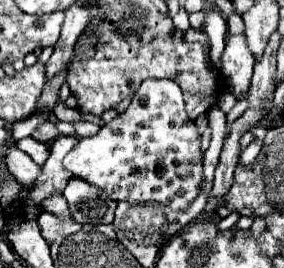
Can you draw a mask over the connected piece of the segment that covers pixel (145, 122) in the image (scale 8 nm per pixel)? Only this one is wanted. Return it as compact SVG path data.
M148 79L140 85L134 93L130 107L114 117L108 125L100 127L100 131L92 137L80 139L76 147L66 155L64 165L76 177L100 187L108 193L114 201L128 201L128 203L142 203L142 201L156 201L168 205L172 211L186 211L190 203L200 195L204 173L202 173L202 135L198 133L192 119L188 119L184 111L182 91L170 79Z

